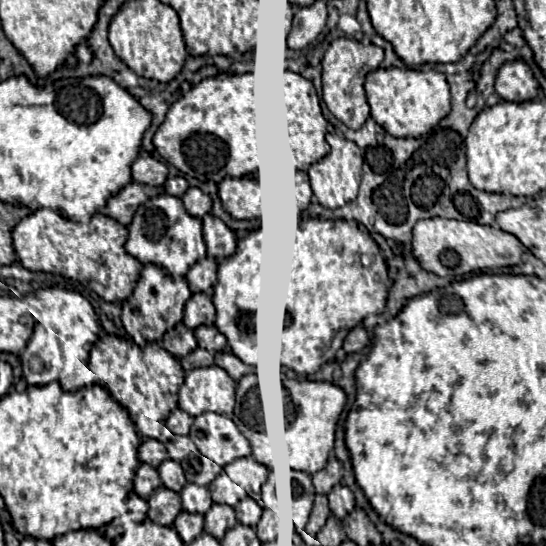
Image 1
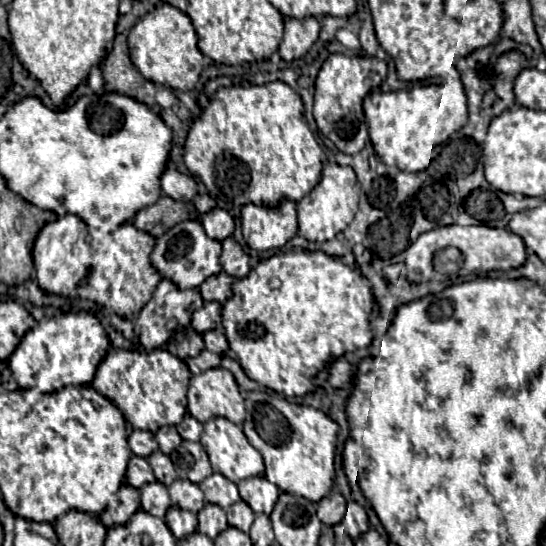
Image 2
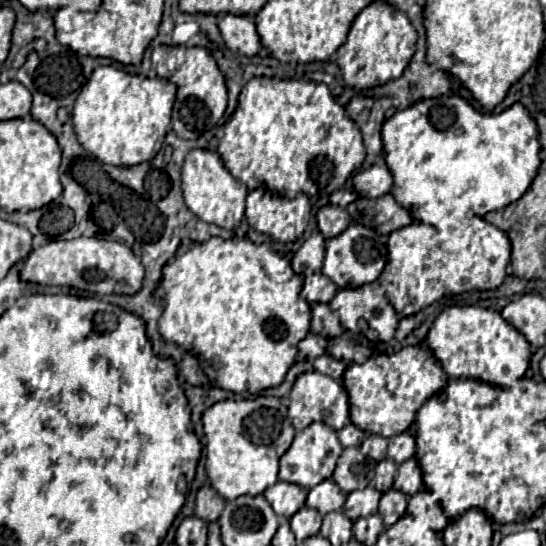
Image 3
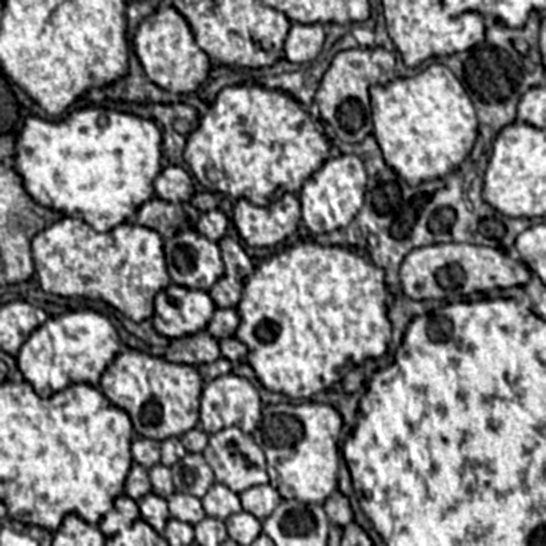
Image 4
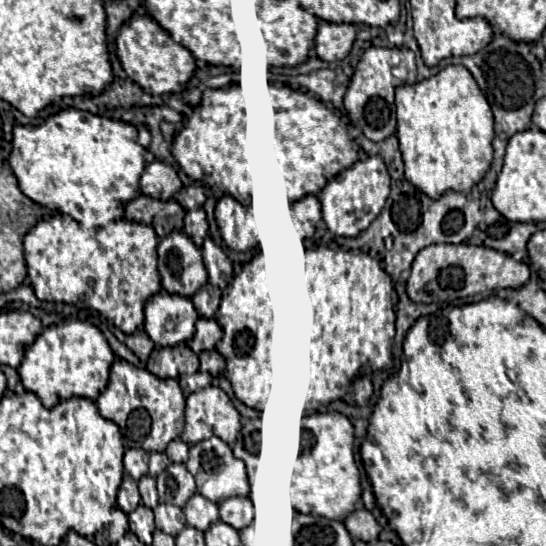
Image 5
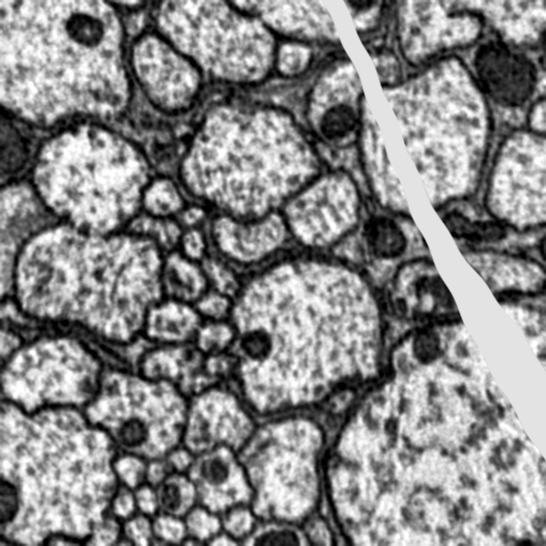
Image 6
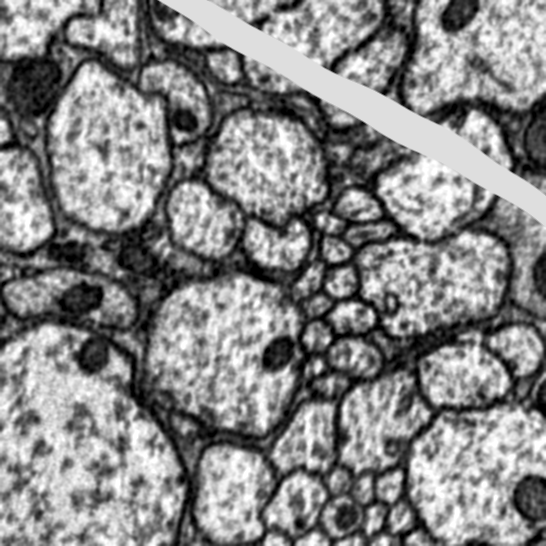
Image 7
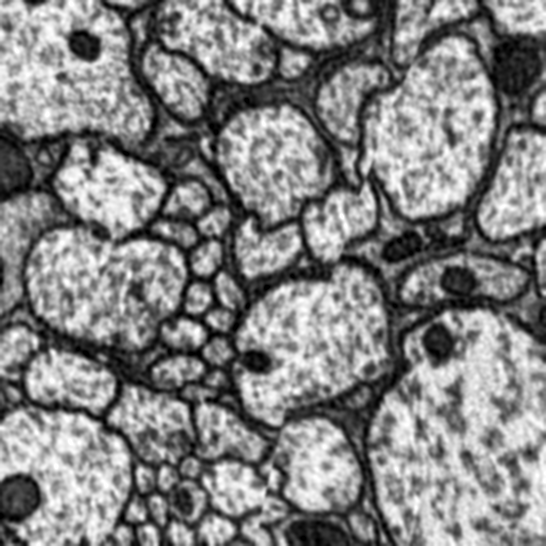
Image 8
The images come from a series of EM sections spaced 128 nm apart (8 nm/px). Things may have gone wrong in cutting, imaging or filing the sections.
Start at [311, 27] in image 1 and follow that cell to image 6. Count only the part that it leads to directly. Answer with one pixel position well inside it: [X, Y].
[294, 58]

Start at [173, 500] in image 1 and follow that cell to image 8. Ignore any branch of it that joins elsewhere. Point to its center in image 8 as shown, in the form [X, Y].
[150, 538]

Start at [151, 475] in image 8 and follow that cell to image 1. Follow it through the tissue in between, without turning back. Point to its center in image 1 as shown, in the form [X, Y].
[152, 452]

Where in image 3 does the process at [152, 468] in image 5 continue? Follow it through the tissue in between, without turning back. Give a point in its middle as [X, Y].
[375, 446]

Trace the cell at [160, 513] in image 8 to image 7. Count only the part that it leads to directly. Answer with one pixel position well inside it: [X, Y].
[375, 515]

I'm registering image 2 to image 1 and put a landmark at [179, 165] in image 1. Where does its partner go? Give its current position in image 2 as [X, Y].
[207, 182]

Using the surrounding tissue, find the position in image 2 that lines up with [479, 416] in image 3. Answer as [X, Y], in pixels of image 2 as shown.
[66, 426]

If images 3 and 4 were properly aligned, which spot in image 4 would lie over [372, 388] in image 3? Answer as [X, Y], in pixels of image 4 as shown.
[173, 388]

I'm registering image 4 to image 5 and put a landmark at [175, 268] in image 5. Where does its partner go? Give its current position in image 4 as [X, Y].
[189, 268]

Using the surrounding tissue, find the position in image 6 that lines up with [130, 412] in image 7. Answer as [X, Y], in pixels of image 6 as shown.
[390, 401]

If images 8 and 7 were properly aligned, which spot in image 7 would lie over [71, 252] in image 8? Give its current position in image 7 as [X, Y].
[468, 257]

